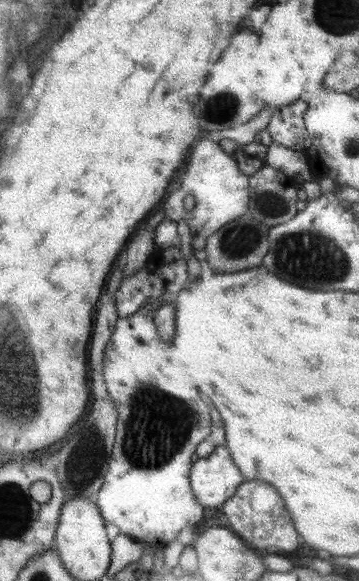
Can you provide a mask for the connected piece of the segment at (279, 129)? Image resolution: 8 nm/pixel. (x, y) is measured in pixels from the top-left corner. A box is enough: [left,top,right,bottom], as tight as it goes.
[266,100,312,154]

